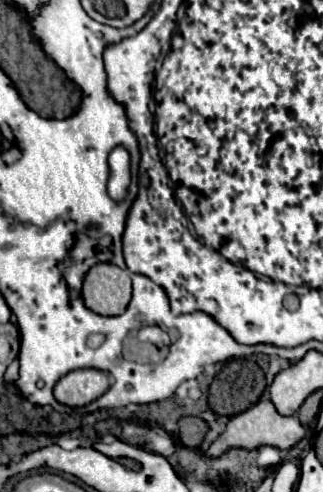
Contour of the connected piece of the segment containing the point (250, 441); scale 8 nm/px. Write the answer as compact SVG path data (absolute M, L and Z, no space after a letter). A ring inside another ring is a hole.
M260 399L254 407L248 411L230 417L226 429L220 433L220 437L206 449L206 457L220 457L228 449L258 449L262 445L272 445L276 449L290 449L304 437L304 427L298 421L298 417L284 417L280 415L270 399Z

